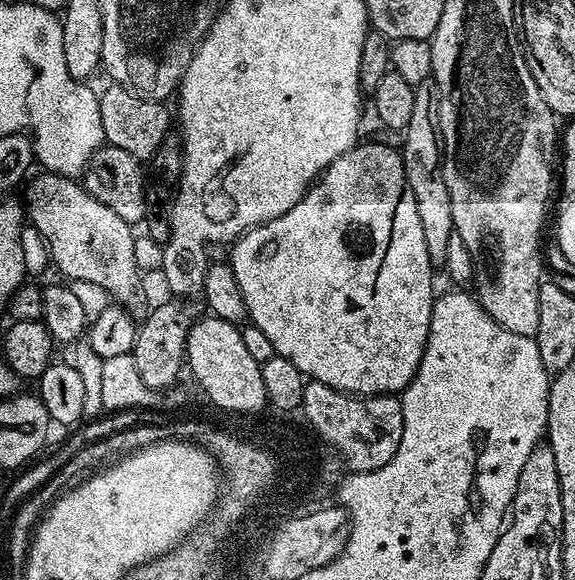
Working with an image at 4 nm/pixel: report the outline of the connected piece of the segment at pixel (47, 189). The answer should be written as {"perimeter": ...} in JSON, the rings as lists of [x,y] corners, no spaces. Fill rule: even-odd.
{"perimeter":[[[39,172],[39,177],[27,184],[25,208],[28,210],[28,221],[34,224],[34,229],[46,240],[46,249],[54,260],[54,265],[63,273],[63,278],[70,281],[91,281],[104,291],[108,291],[111,302],[117,303],[131,314],[138,315],[143,312],[142,304],[146,297],[142,294],[143,274],[136,263],[134,239],[136,236],[132,225],[120,219],[111,208],[94,198],[89,191],[77,180],[69,177],[59,177],[56,173]]]}

